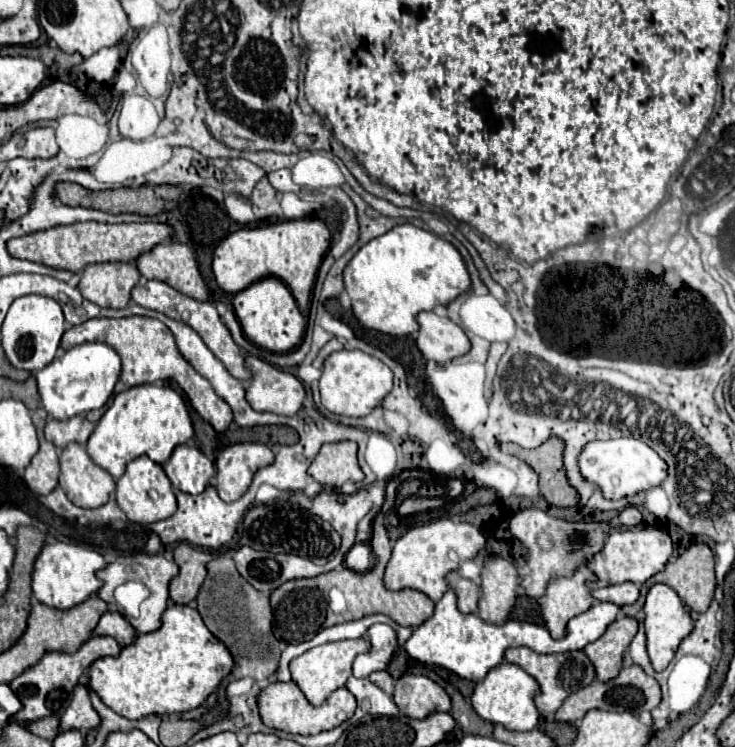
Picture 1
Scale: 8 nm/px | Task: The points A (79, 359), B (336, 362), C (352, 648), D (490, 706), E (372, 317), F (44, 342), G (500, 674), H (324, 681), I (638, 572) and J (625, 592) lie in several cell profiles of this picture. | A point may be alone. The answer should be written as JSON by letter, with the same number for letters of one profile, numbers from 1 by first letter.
{"A":1,"B":2,"C":3,"D":4,"E":5,"F":6,"G":4,"H":3,"I":7,"J":8}

